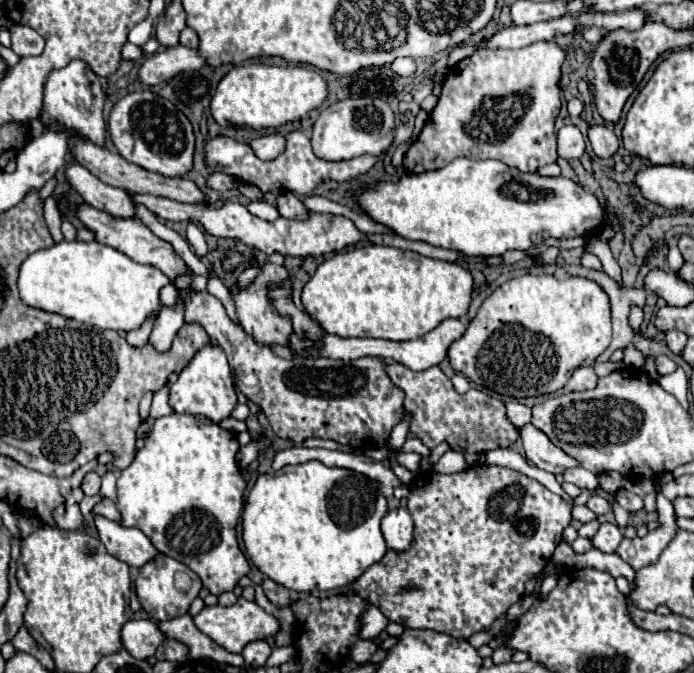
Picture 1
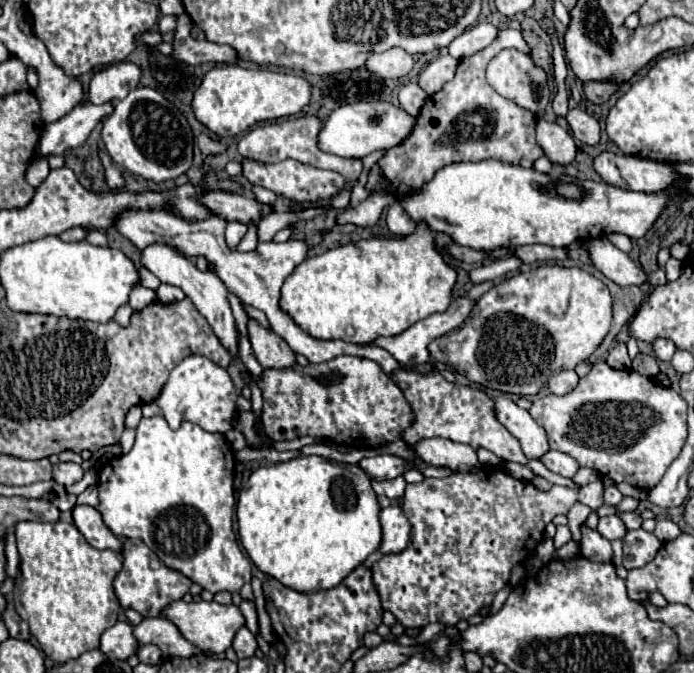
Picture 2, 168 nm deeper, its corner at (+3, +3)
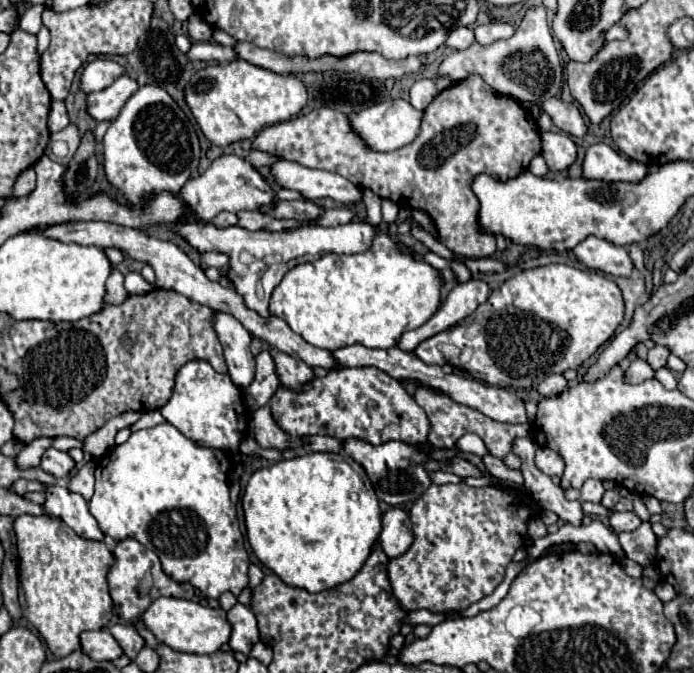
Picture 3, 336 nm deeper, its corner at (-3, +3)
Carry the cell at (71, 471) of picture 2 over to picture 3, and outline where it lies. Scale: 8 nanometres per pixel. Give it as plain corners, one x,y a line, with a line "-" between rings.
51,447
51,449
47,449
47,453
41,459
41,469
45,473
51,473
53,477
61,479
61,477
67,477
75,469
75,461
69,457
69,453
63,453
63,451
57,451

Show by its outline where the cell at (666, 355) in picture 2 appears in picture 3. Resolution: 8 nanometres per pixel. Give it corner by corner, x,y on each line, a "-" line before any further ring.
655,345
655,347
649,351
649,355
647,355
647,363
657,371
657,369
661,369
661,367
667,365
667,357
669,357
669,355
671,355
671,351
669,351
667,347

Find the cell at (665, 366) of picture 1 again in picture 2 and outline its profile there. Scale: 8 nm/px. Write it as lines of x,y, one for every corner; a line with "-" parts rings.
639,353
635,359
633,359
633,365
631,369
639,375
645,375
645,377
655,377
659,373
659,365
657,365
657,359
653,355
643,355

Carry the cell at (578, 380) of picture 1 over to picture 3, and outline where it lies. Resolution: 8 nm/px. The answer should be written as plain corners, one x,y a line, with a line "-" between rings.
549,375
549,377
545,377
545,379
539,383
537,391
539,391
543,397
555,397
555,395
559,395
559,393
565,391
567,383
569,383
569,381
567,381
563,375

